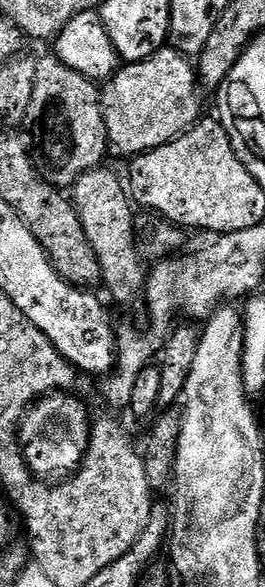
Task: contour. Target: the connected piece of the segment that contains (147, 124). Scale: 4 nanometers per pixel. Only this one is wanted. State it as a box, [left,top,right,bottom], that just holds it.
[101,46,201,158]

